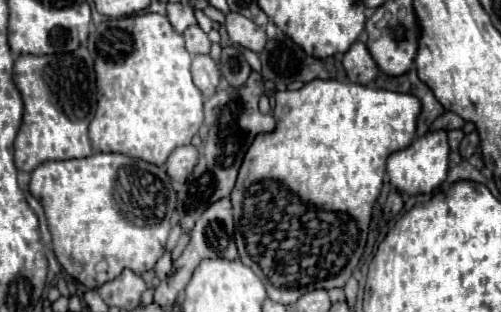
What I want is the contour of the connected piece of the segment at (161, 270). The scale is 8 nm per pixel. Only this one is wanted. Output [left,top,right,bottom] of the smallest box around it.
[154,253,172,279]

